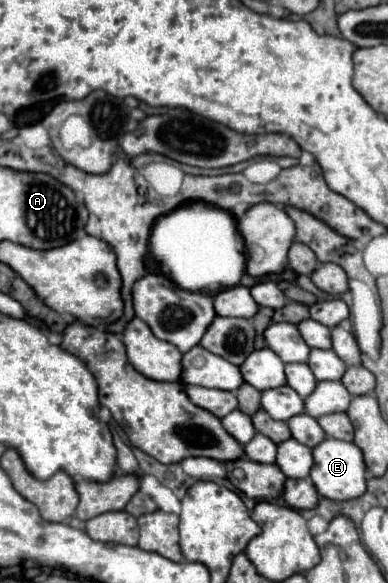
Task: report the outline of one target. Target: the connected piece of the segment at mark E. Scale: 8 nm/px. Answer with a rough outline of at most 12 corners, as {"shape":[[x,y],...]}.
{"shape":[[328,437],[312,449],[318,495],[348,501],[366,491],[354,443]]}

